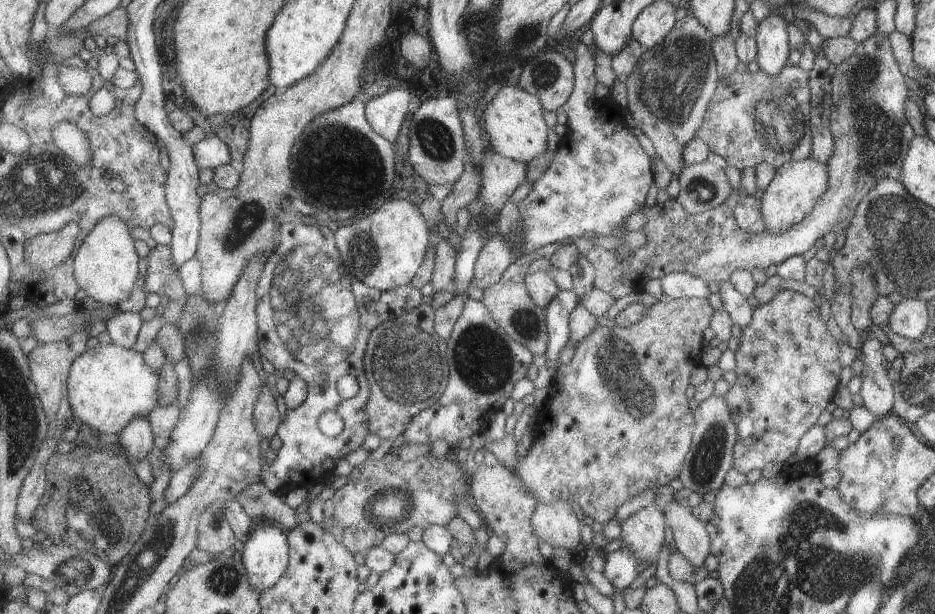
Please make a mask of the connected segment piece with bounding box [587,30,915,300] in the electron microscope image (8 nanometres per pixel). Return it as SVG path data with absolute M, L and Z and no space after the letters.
M875 31L863 42L857 43L853 54L835 67L830 80L831 108L829 117L829 130L832 136L832 151L826 162L828 176L826 190L814 204L814 208L801 222L794 224L781 235L772 235L767 229L758 233L748 233L735 224L734 216L731 216L731 206L738 202L737 189L731 192L712 209L690 213L678 200L667 200L649 207L643 204L639 212L647 216L646 224L641 231L646 236L646 243L636 248L632 255L622 257L614 249L605 249L603 246L591 247L587 252L589 260L596 268L596 286L604 290L616 300L631 294L637 290L645 290L645 284L653 278L662 279L673 271L691 273L701 278L707 284L727 281L731 271L735 269L767 268L769 264L781 263L788 256L801 254L810 248L815 240L823 237L827 232L839 232L849 226L858 202L866 192L879 184L881 179L887 177L900 180L900 172L903 160L914 140L915 128L911 128L904 116L907 116L907 75L904 75L900 64L893 56L888 32Z

